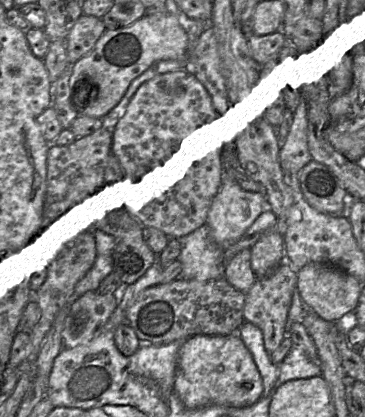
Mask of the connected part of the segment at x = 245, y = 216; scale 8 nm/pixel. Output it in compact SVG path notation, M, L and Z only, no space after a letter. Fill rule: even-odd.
M232 143L232 145L226 147L223 154L222 184L212 201L205 223L209 227L212 240L223 249L239 241L267 206L264 193L245 190L238 184L236 168L239 168L239 164Z

